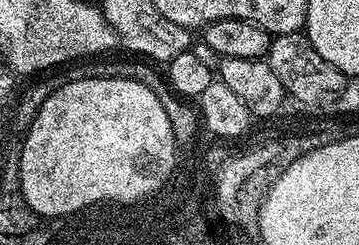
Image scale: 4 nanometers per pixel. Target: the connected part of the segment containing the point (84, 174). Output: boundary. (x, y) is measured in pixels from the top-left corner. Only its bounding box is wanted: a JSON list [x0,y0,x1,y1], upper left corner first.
[19,74,177,217]

